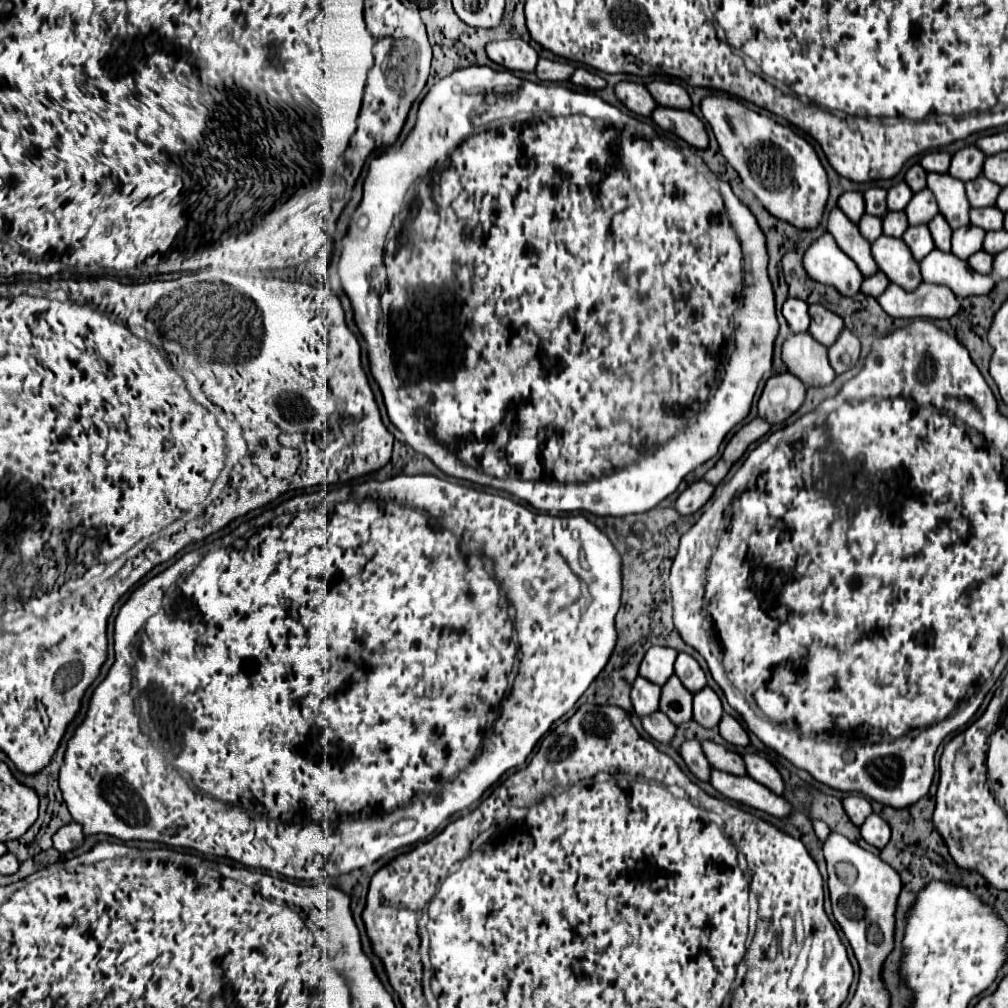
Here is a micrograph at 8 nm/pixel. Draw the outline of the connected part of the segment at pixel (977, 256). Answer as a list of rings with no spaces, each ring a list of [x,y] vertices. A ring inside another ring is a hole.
[[[977,251],[977,253],[973,253],[967,261],[969,261],[969,265],[971,265],[977,273],[983,273],[983,275],[989,275],[989,273],[991,273],[993,255],[989,255],[989,253],[985,253],[985,251]]]

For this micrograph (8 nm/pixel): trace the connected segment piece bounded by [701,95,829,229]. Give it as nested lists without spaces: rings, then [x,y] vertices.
[[[729,95],[703,97],[701,113],[713,129],[721,155],[773,217],[797,229],[817,227],[829,197],[829,181],[811,143],[799,137],[791,127],[749,109]]]

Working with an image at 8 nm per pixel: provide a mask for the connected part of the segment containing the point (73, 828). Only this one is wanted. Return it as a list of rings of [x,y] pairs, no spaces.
[[[71,821],[69,825],[63,825],[55,835],[53,835],[53,847],[61,853],[65,851],[71,851],[79,845],[83,845],[83,831],[81,831],[81,825],[77,825],[75,821]]]

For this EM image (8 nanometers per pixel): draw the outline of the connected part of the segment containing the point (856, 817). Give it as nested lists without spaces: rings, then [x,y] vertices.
[[[847,795],[843,799],[843,807],[855,825],[861,825],[865,817],[871,813],[871,803],[861,795]]]

